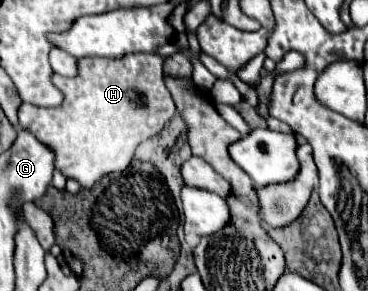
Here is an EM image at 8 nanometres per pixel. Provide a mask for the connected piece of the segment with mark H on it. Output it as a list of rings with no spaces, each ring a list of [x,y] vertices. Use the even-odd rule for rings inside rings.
[[[127,55],[127,59],[83,57],[77,77],[53,75],[53,83],[63,91],[65,101],[55,109],[23,103],[19,107],[19,123],[55,151],[55,167],[65,177],[77,179],[81,187],[93,187],[103,175],[125,171],[133,161],[137,145],[157,135],[175,115],[175,103],[163,83],[163,63],[165,57],[161,55]]]

